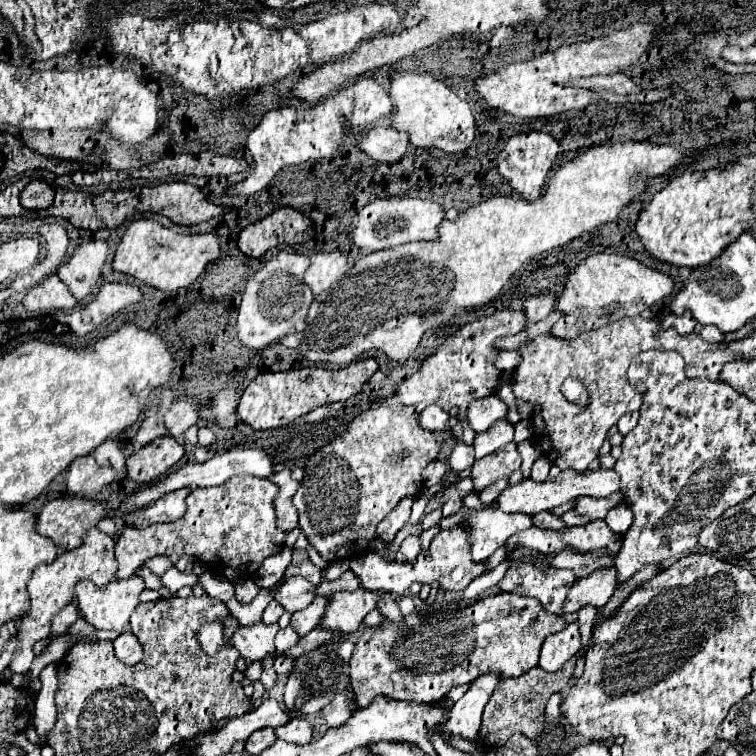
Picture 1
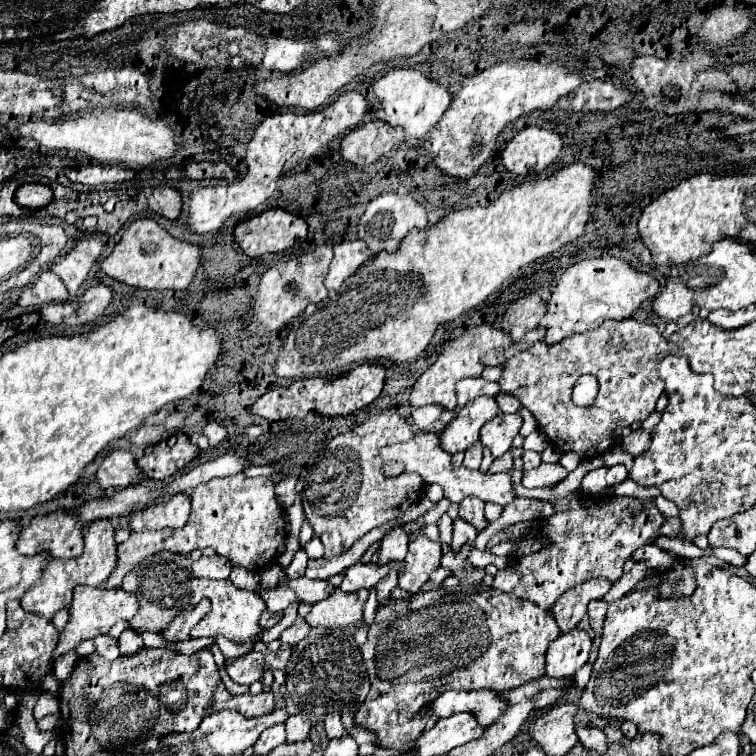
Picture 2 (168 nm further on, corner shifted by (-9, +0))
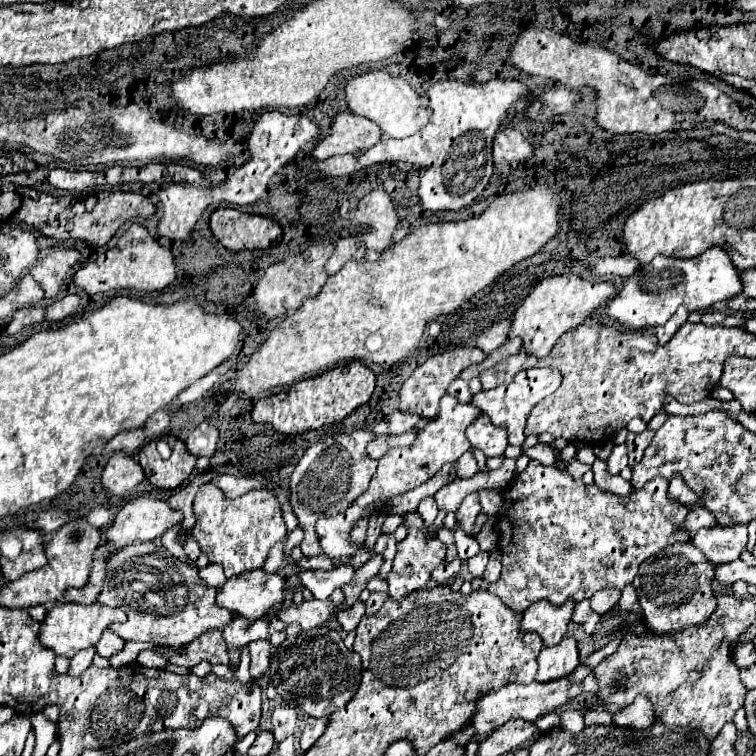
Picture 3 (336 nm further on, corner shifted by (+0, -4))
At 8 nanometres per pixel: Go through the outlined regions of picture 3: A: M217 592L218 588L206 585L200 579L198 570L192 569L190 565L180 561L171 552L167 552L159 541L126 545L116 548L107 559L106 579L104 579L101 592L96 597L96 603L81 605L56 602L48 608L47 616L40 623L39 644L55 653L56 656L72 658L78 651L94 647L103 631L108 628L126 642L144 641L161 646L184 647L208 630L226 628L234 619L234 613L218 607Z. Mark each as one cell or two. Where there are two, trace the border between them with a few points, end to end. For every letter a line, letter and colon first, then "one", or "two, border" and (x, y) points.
A: two, border (96, 602), (121, 607), (126, 614), (125, 620), (113, 621), (108, 627)

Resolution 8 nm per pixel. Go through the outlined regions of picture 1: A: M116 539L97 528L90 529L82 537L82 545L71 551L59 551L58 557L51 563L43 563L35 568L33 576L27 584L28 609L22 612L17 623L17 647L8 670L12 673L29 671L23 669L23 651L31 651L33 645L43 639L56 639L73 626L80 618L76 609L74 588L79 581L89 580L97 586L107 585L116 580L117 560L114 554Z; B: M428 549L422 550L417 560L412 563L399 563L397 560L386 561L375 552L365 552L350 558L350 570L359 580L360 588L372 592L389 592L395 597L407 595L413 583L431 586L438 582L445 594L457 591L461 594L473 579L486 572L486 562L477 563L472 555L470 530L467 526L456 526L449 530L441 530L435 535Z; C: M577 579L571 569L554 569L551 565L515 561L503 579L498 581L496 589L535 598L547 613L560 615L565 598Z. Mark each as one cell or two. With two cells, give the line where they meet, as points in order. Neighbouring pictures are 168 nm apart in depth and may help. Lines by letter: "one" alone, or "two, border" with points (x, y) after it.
A: two, border (74, 601), (61, 608), (50, 619), (50, 637)
B: one
C: one

